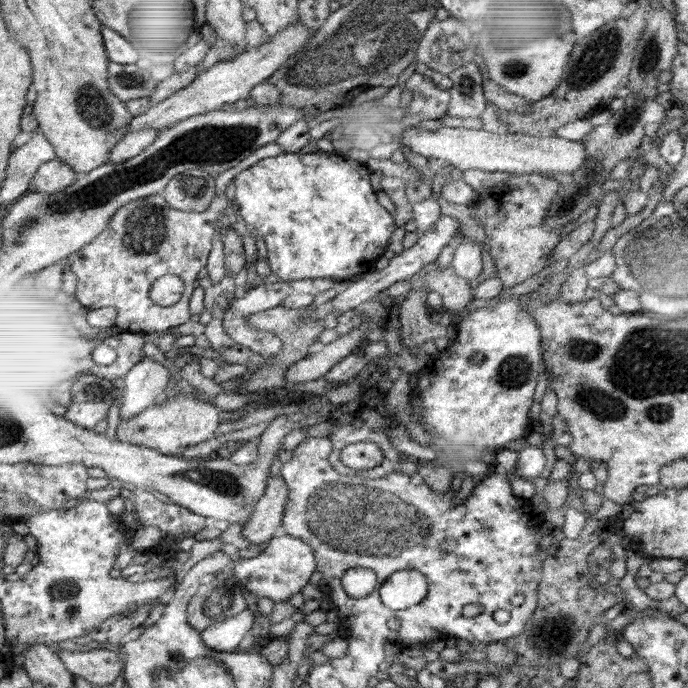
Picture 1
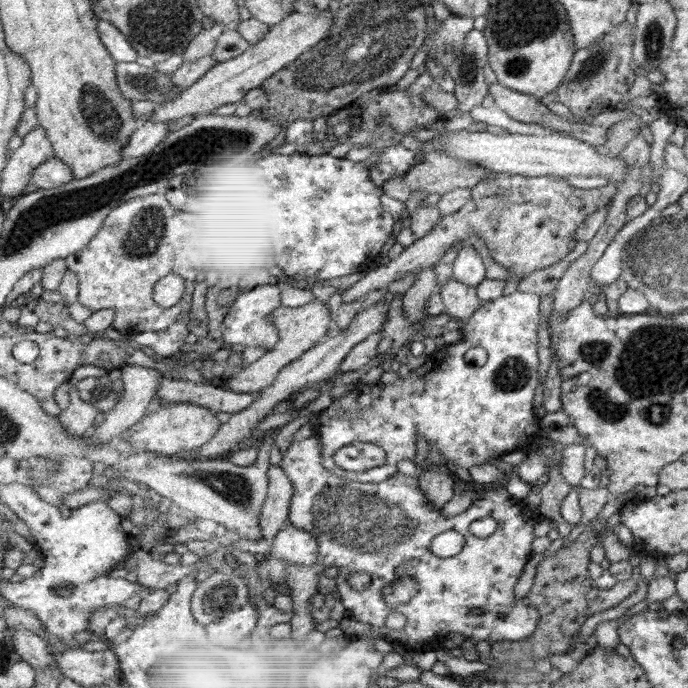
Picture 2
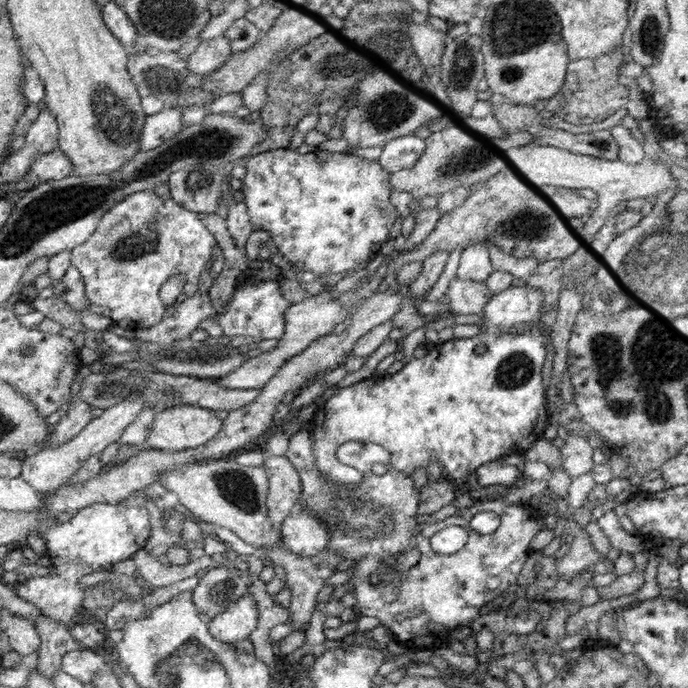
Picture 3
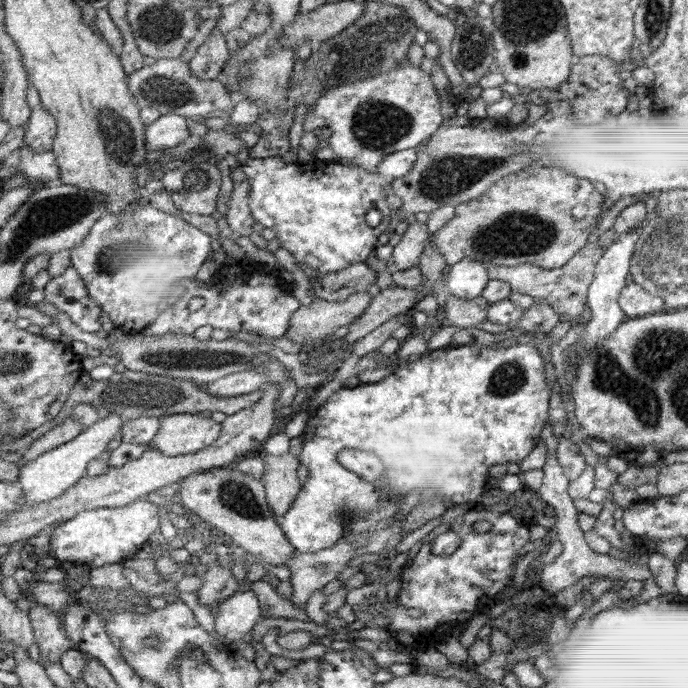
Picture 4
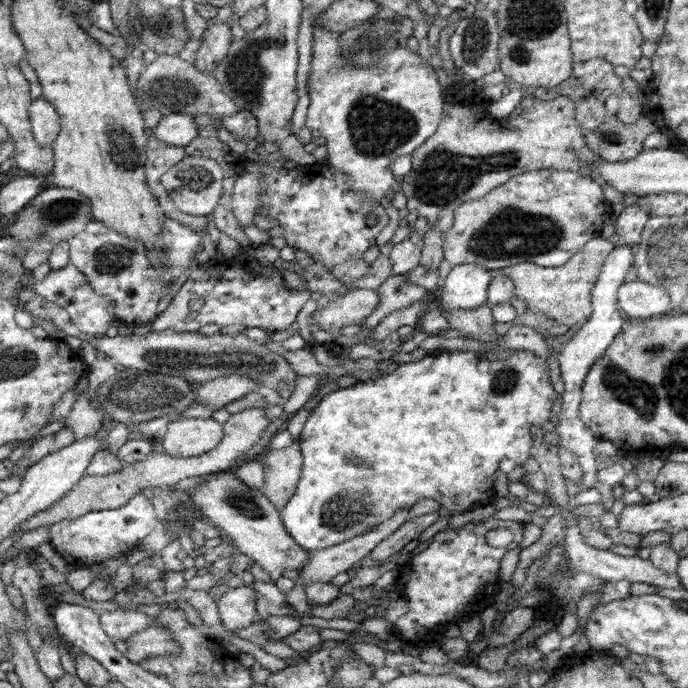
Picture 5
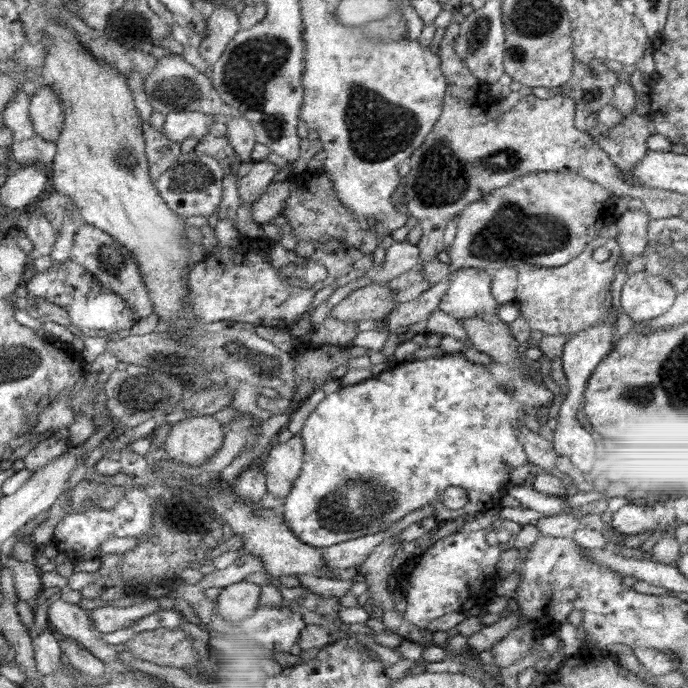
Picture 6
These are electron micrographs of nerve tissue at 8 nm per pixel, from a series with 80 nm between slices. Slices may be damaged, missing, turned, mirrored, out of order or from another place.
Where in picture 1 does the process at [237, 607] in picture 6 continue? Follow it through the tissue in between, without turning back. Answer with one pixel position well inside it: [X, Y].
[225, 637]

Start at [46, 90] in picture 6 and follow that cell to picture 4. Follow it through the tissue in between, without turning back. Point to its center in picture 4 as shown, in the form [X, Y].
[41, 131]

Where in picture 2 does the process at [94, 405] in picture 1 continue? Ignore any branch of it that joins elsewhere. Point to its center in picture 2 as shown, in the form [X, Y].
[80, 418]

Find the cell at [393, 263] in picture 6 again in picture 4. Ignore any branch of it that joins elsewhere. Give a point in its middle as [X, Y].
[407, 254]

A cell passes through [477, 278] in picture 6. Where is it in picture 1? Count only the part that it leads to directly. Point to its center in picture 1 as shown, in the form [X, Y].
[467, 263]

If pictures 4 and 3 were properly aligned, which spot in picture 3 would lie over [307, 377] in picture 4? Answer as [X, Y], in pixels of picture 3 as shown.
[310, 373]

